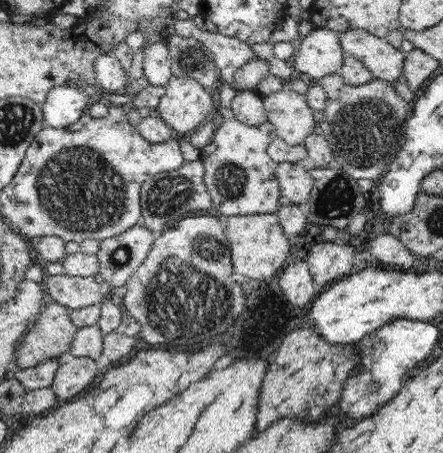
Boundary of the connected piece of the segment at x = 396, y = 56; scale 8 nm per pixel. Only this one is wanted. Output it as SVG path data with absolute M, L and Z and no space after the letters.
M355 28L339 33L339 41L345 54L360 59L375 79L389 84L404 81L405 55L387 38Z

